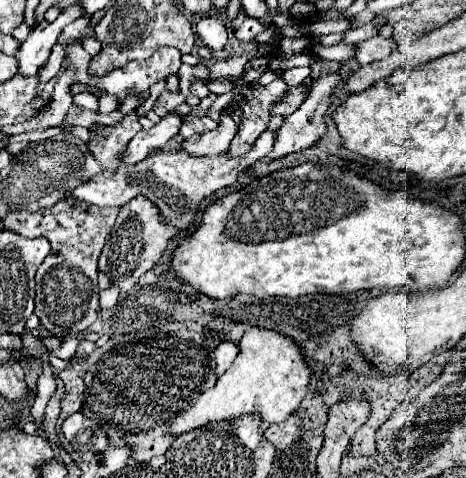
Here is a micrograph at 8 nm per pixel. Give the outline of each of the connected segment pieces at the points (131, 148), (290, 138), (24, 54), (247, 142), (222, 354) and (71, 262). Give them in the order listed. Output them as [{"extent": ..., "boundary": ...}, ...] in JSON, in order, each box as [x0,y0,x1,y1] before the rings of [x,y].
[{"extent":[122,114,186,164],"boundary":[[[166,114],[150,130],[140,130],[128,144],[128,152],[122,156],[122,160],[126,164],[134,164],[136,160],[144,160],[148,154],[160,150],[170,138],[178,134],[184,118],[186,116],[182,114]]]},{"extent":[262,74,340,162],"boundary":[[[328,74],[328,76],[322,76],[318,78],[312,88],[310,88],[310,94],[308,98],[304,100],[304,104],[290,116],[284,116],[284,122],[276,134],[276,144],[272,146],[272,152],[268,156],[262,158],[262,162],[274,162],[290,152],[300,152],[300,150],[306,150],[310,146],[314,146],[324,134],[326,134],[326,124],[324,124],[324,114],[328,110],[328,106],[332,104],[332,96],[334,96],[334,90],[338,88],[340,84],[340,76],[338,74]]]},{"extent":[16,6,84,76],"boundary":[[[80,6],[68,8],[68,12],[62,12],[54,22],[40,22],[38,28],[34,28],[28,38],[20,44],[16,52],[16,60],[20,64],[20,76],[34,76],[48,60],[52,46],[56,44],[56,38],[60,36],[62,28],[70,22],[82,18],[84,12]]]},{"extent":[194,62,288,156],"boundary":[[[198,62],[198,64],[194,66],[194,74],[196,74],[198,80],[204,80],[206,86],[210,88],[210,92],[214,92],[214,94],[232,92],[234,96],[244,96],[244,98],[248,98],[248,102],[240,102],[240,104],[238,104],[238,108],[242,110],[242,122],[238,124],[238,132],[236,132],[236,136],[234,136],[234,140],[232,140],[232,144],[230,144],[230,150],[228,150],[228,156],[244,156],[246,152],[250,152],[252,144],[256,142],[256,136],[260,136],[260,132],[268,126],[270,108],[272,108],[282,96],[286,96],[288,84],[286,84],[282,78],[276,78],[276,80],[270,82],[268,86],[256,86],[256,88],[234,86],[234,84],[230,84],[226,78],[214,78],[214,80],[212,80],[212,76],[210,76],[210,72],[208,72],[208,66],[202,64],[202,62]]]},{"extent":[214,342,238,376],"boundary":[[[222,342],[216,350],[214,350],[214,358],[216,358],[216,376],[220,376],[224,370],[228,370],[228,366],[234,362],[234,358],[238,356],[238,348],[236,344],[230,342]]]},{"extent":[2,200,118,336],"boundary":[[[60,200],[52,208],[40,208],[40,212],[8,212],[4,216],[2,226],[6,230],[12,230],[14,234],[20,234],[24,238],[38,238],[44,236],[50,242],[50,254],[42,262],[42,266],[36,272],[36,298],[34,298],[34,314],[40,318],[40,326],[48,328],[54,336],[76,336],[78,332],[88,330],[98,314],[98,256],[106,242],[108,232],[112,230],[118,216],[118,208],[100,208],[94,204],[86,204],[80,200]]]}]

